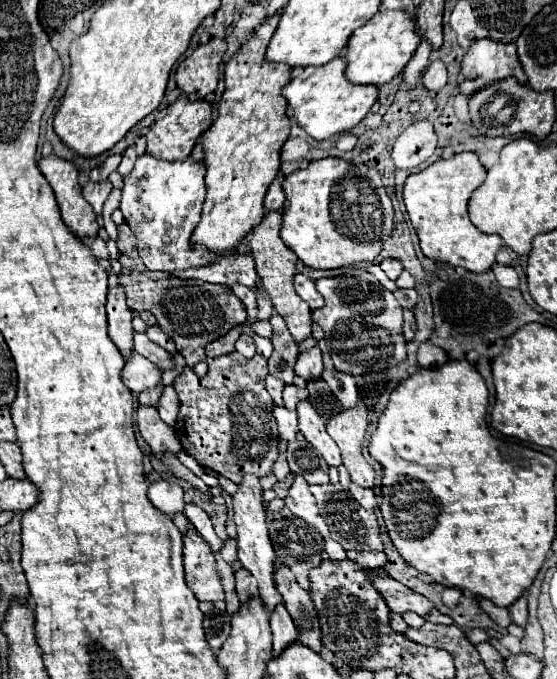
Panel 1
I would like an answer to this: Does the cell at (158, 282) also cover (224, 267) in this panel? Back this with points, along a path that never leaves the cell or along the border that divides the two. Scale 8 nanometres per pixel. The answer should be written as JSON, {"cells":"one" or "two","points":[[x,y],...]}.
{"cells":"two","points":[[171,273],[172,275],[175,275],[177,278],[187,280],[197,279],[215,284],[224,283],[224,285],[230,285]]}

